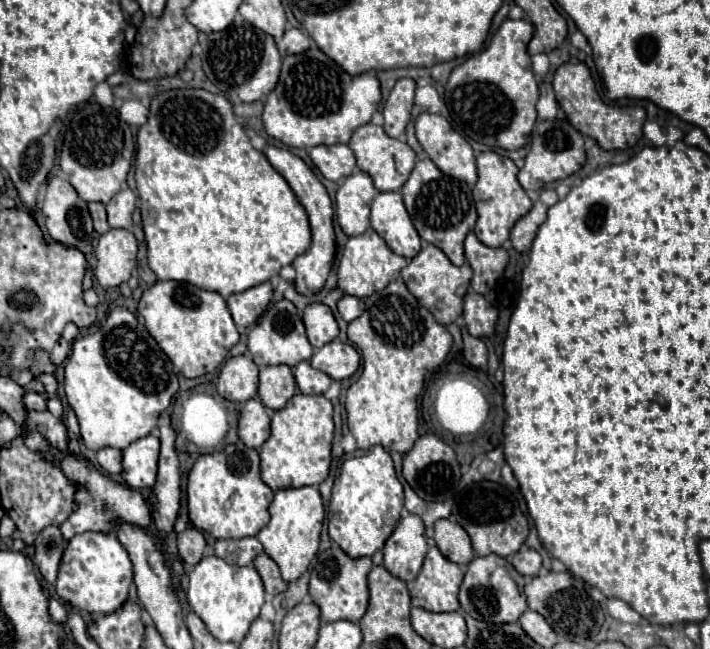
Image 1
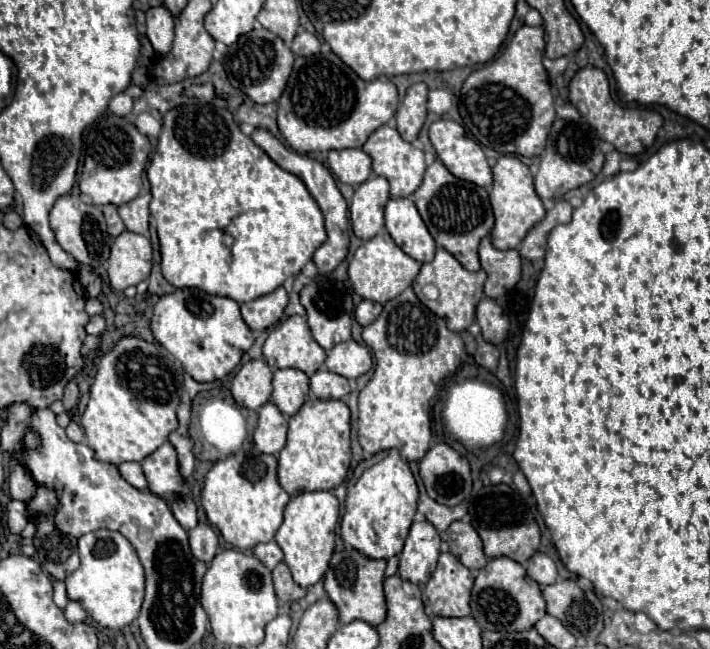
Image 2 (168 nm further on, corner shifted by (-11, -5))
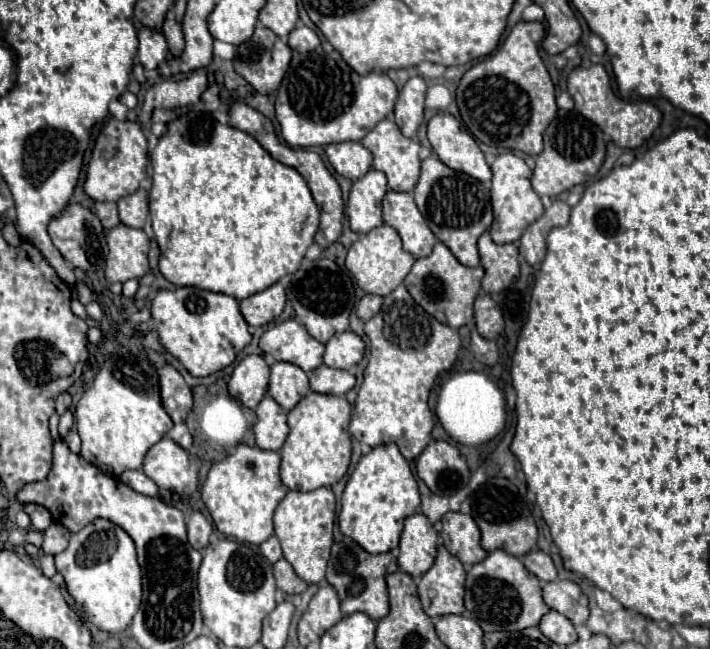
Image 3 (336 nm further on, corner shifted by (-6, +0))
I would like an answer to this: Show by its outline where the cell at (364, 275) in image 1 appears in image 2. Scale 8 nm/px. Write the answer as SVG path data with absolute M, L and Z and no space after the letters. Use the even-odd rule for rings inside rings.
M379 232L377 236L373 236L371 240L367 240L365 244L361 244L357 248L353 260L349 262L349 280L351 280L353 290L361 298L385 304L387 300L399 296L405 288L411 286L411 282L415 280L419 268L421 268L421 264L417 260L413 260L411 256L407 256L391 240L391 236L387 232Z

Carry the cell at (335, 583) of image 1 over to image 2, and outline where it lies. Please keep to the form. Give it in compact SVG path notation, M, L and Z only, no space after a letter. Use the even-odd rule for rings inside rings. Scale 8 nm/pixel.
M357 550L335 552L329 562L329 570L325 574L325 592L329 600L335 604L339 620L343 624L349 624L353 620L363 620L371 626L381 624L385 620L383 580L385 580L385 560L365 558Z

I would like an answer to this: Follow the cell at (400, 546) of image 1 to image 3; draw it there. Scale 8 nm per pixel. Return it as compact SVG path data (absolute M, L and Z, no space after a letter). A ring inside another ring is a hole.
M416 513L404 521L404 531L400 535L398 565L408 575L424 575L436 557L438 533L426 515Z

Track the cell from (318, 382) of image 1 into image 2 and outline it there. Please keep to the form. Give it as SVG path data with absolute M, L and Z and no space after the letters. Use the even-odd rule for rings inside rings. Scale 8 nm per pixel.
M319 368L313 376L311 376L311 392L321 398L321 400L329 400L329 398L343 398L349 394L349 380L333 374L325 368Z

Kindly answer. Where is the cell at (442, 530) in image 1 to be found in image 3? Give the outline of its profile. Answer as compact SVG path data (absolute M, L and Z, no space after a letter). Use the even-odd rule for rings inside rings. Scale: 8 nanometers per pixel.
M446 513L442 517L444 535L450 539L448 549L452 555L462 559L464 565L480 563L488 553L480 545L480 529L474 523L472 515L464 513Z

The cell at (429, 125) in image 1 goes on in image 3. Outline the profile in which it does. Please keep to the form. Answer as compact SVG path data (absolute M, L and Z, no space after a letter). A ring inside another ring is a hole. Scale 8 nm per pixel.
M438 113L428 121L428 141L442 163L468 173L478 181L490 181L492 171L478 143L460 127L450 113Z

